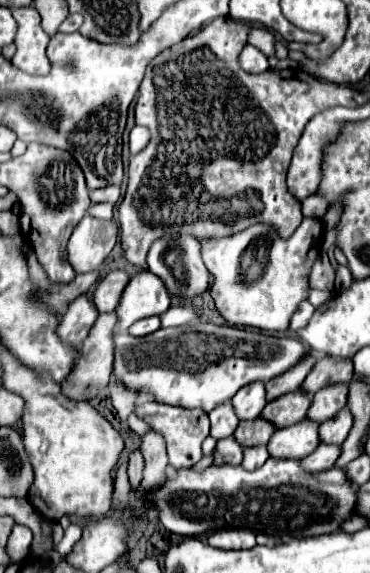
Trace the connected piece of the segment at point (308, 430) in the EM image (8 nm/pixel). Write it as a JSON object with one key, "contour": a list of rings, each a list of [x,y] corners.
{"contour":[[[304,419],[292,427],[276,429],[268,443],[268,453],[274,459],[302,459],[310,455],[318,445],[318,423]]]}

